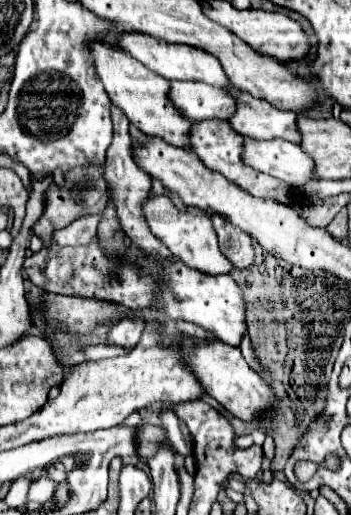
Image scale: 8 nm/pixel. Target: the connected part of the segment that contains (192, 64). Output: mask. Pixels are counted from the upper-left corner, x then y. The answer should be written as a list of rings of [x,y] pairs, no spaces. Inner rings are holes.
[[[125,32],[125,34],[117,36],[115,48],[129,52],[133,58],[143,62],[149,70],[153,70],[155,74],[159,74],[167,80],[197,80],[197,82],[205,82],[205,84],[211,84],[217,88],[225,88],[229,84],[219,60],[213,54],[193,48],[193,46],[187,46],[187,44],[169,44],[169,42],[149,36],[149,34]]]

